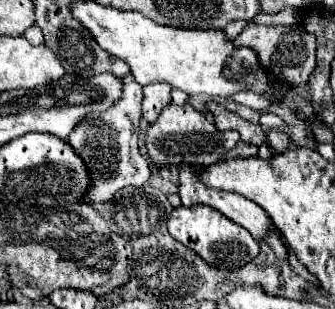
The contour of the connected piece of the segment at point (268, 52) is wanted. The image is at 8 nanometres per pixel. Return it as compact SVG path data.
M250 23L236 39L234 45L246 45L256 49L258 59L262 61L262 67L266 71L274 73L276 77L282 77L286 83L298 87L308 81L312 71L316 69L316 35L306 33L302 27L294 27L290 31L282 31L278 27L264 27L264 25L254 25Z

